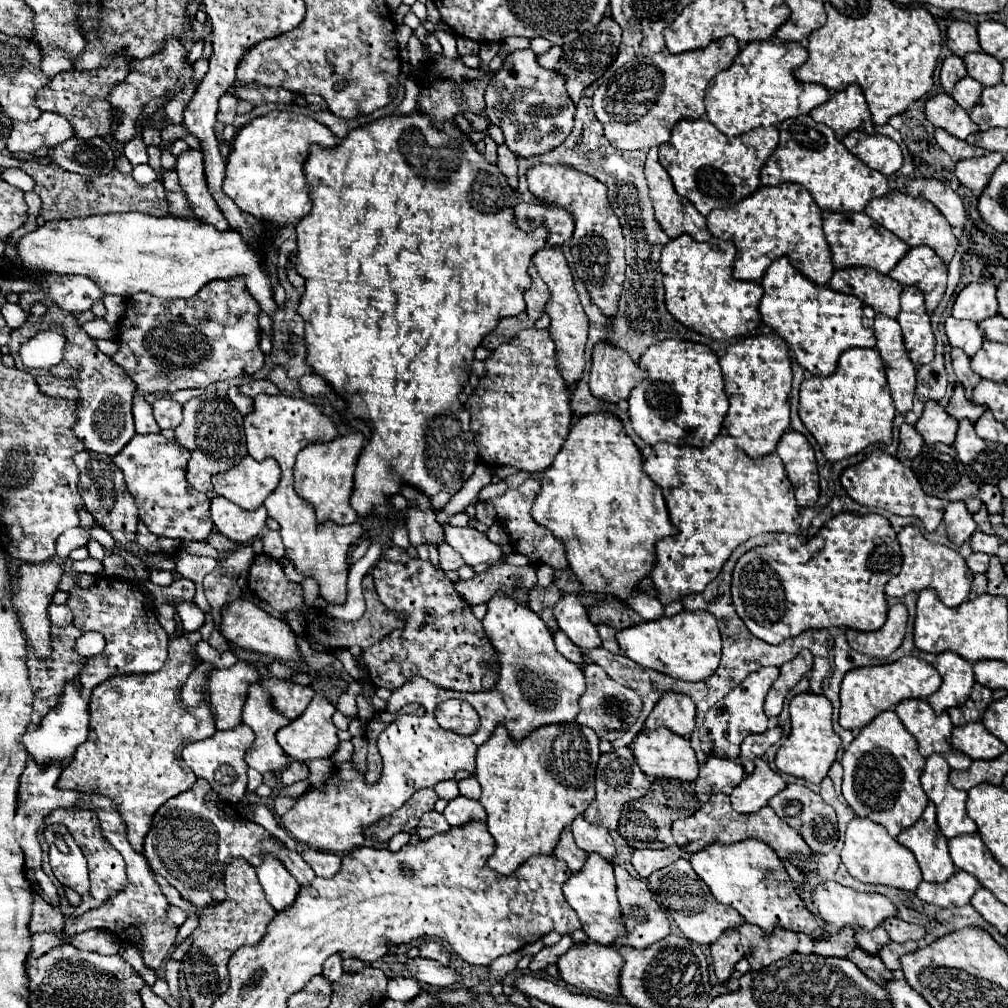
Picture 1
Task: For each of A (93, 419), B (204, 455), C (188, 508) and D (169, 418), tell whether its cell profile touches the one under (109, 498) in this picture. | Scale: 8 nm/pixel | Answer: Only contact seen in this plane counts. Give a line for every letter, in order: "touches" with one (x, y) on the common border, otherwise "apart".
A: touches (99, 452)
B: apart
C: touches (125, 485)
D: apart

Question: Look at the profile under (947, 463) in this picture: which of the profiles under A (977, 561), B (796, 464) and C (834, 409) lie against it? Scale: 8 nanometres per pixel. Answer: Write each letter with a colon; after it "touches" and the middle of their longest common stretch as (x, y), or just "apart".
A: apart
B: apart
C: apart

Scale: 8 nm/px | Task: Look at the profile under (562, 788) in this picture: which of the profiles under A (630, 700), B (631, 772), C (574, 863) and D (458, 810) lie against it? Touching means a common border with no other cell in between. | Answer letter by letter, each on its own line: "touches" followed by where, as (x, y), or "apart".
A: touches (589, 727)
B: touches (594, 783)
C: touches (560, 837)
D: touches (484, 808)

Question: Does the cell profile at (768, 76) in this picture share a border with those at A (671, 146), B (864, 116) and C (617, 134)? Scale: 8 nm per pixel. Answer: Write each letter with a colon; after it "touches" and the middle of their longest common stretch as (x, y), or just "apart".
A: touches (735, 135)
B: touches (822, 103)
C: touches (713, 76)

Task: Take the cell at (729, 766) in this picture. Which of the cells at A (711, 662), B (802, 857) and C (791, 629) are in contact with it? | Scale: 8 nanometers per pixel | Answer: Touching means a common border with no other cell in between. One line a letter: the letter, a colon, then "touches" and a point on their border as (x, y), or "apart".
A: apart
B: touches (716, 792)
C: apart

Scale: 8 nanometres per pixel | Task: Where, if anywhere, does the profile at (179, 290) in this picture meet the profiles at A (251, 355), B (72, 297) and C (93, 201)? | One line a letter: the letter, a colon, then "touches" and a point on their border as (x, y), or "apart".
A: touches (200, 289)
B: touches (79, 275)
C: touches (109, 214)

